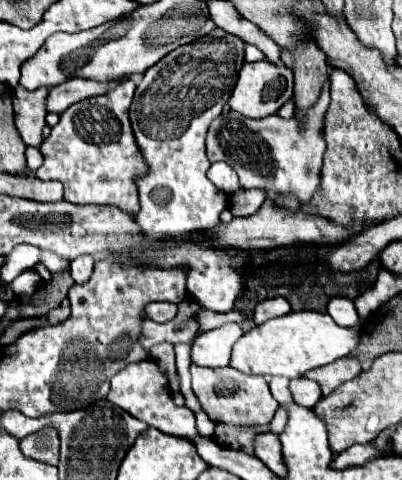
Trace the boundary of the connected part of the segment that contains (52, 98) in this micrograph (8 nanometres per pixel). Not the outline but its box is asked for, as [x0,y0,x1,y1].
[46,78,112,114]

